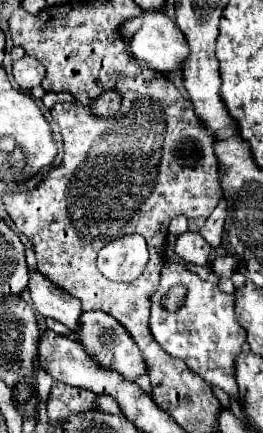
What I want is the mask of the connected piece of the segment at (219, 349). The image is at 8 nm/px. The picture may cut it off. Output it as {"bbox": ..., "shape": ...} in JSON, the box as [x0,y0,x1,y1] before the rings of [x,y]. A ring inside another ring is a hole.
{"bbox":[149,261,247,403],"shape":[[[167,261],[161,271],[161,285],[151,301],[153,305],[149,327],[155,341],[169,355],[183,359],[191,371],[205,379],[205,383],[223,389],[229,399],[235,399],[239,403],[239,389],[235,383],[235,359],[247,343],[247,333],[243,331],[243,325],[235,319],[235,295],[221,293],[217,283],[203,281],[199,275],[187,271],[185,267]],[[173,285],[185,285],[187,299],[175,313],[169,313],[161,301]]]}

